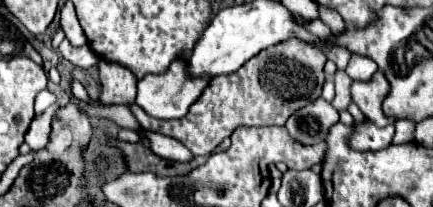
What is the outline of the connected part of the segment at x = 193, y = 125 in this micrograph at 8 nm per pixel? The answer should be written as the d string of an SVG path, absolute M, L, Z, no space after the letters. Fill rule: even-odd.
M282 41L280 45L260 51L236 73L214 77L202 97L190 107L190 111L182 119L156 119L136 105L130 105L130 111L144 129L176 137L196 157L208 155L214 147L222 143L222 139L230 137L236 127L284 125L284 121L294 111L318 99L324 85L324 63L326 57L320 49L302 41ZM264 85L270 85L270 91Z

